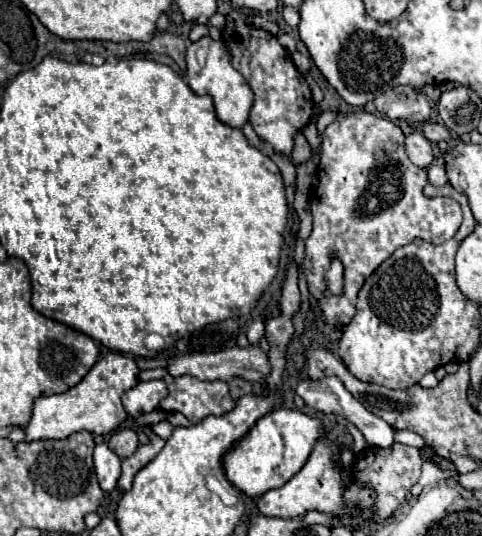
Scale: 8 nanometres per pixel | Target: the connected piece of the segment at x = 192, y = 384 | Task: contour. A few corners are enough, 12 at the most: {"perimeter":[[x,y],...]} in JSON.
{"perimeter":[[172,380],[160,408],[192,424],[236,406],[224,380]]}

